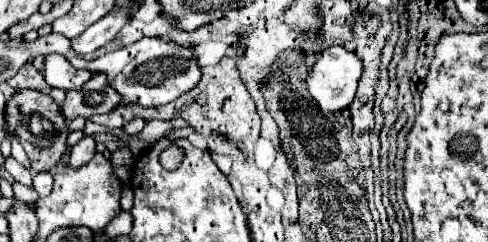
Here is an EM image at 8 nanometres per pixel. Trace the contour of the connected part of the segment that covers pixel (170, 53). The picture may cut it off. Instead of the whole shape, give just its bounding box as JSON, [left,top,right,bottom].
[66,37,202,107]

